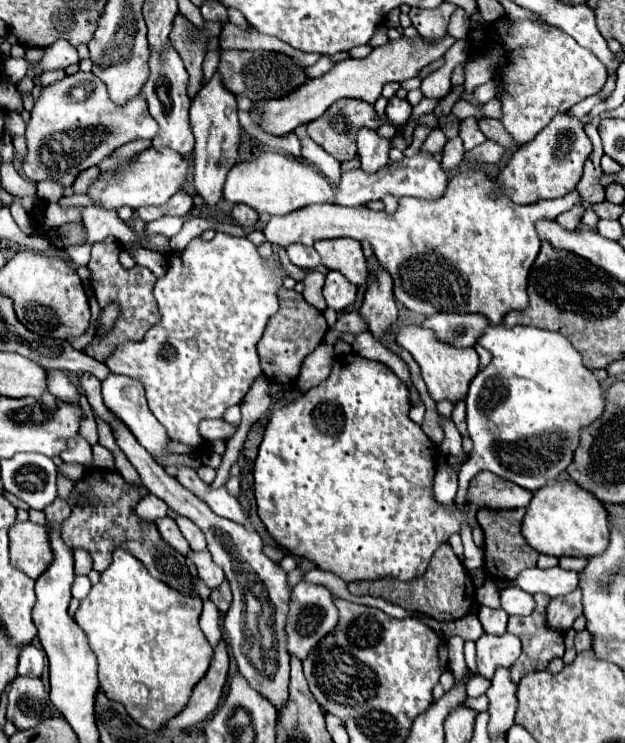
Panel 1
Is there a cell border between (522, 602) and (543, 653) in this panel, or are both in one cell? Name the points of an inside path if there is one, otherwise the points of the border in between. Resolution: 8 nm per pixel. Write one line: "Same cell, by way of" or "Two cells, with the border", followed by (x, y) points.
Two cells, with the border (510, 616), (530, 615), (533, 612), (533, 609), (535, 608), (535, 600), (533, 594)

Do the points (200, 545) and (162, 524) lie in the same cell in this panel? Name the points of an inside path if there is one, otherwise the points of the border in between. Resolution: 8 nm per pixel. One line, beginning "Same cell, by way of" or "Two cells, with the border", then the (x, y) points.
Two cells, with the border (176, 520), (177, 525), (181, 530), (181, 533), (183, 533), (183, 537), (185, 537), (185, 539), (188, 541), (188, 544), (190, 545), (190, 552)

